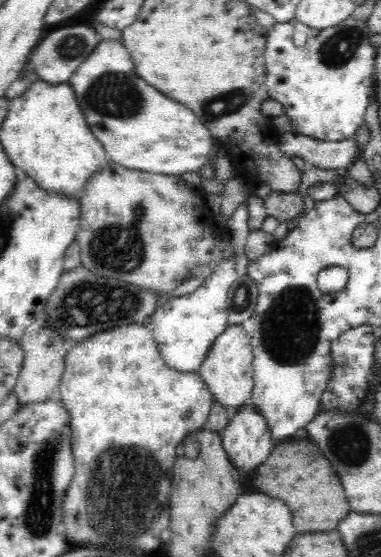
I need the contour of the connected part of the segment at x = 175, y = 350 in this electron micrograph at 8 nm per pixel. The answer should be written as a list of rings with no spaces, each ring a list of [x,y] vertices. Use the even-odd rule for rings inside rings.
[[[236,258],[222,259],[205,282],[192,294],[171,297],[150,317],[151,329],[158,350],[164,362],[178,372],[194,372],[199,370],[206,354],[210,352],[214,340],[228,326],[227,300],[232,284],[238,279]]]

